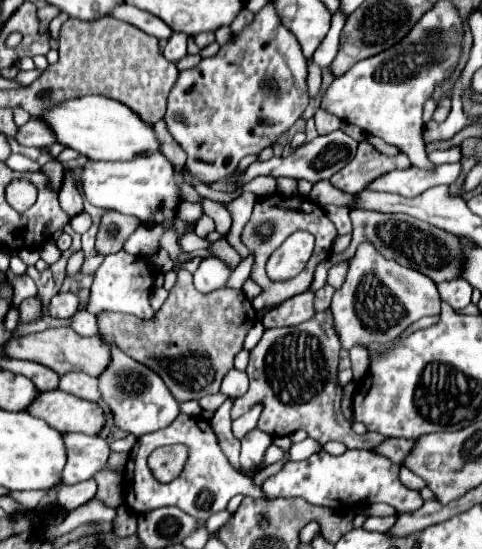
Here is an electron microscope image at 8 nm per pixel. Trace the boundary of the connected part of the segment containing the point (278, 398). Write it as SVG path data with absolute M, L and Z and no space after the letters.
M332 311L314 313L312 319L282 329L266 329L260 343L250 351L250 363L246 375L250 379L250 389L236 399L232 407L232 419L238 419L250 411L256 403L264 405L258 427L272 435L290 435L304 429L308 437L320 445L328 441L342 441L348 449L372 449L382 443L384 437L376 433L356 435L350 421L342 415L342 387L338 383L338 351L342 349L338 333L332 323Z

